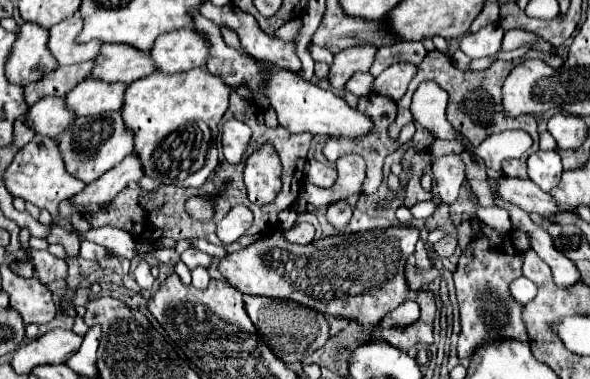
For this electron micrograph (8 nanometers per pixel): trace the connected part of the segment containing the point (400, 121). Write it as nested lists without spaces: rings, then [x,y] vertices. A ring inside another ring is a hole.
[[[429,51],[425,55],[425,59],[417,65],[417,73],[415,73],[415,79],[408,85],[406,94],[403,99],[397,103],[399,105],[399,113],[397,113],[395,123],[391,125],[391,135],[395,137],[403,125],[411,123],[413,116],[410,111],[411,99],[413,91],[417,89],[417,85],[425,79],[431,79],[431,81],[437,81],[445,91],[449,91],[449,105],[447,105],[447,119],[449,123],[461,131],[471,147],[479,147],[481,141],[485,141],[485,137],[493,135],[493,133],[501,133],[501,131],[507,131],[507,129],[523,129],[527,131],[531,137],[533,137],[533,145],[531,149],[521,157],[521,159],[507,159],[503,161],[501,169],[507,177],[519,177],[519,179],[527,179],[527,157],[531,153],[535,153],[539,149],[539,139],[537,139],[537,119],[533,115],[521,115],[521,117],[507,117],[507,113],[503,111],[501,107],[502,93],[501,87],[505,77],[511,73],[512,68],[515,67],[513,61],[497,60],[496,62],[485,69],[485,71],[461,71],[457,69],[449,57],[445,57],[441,51]]]

